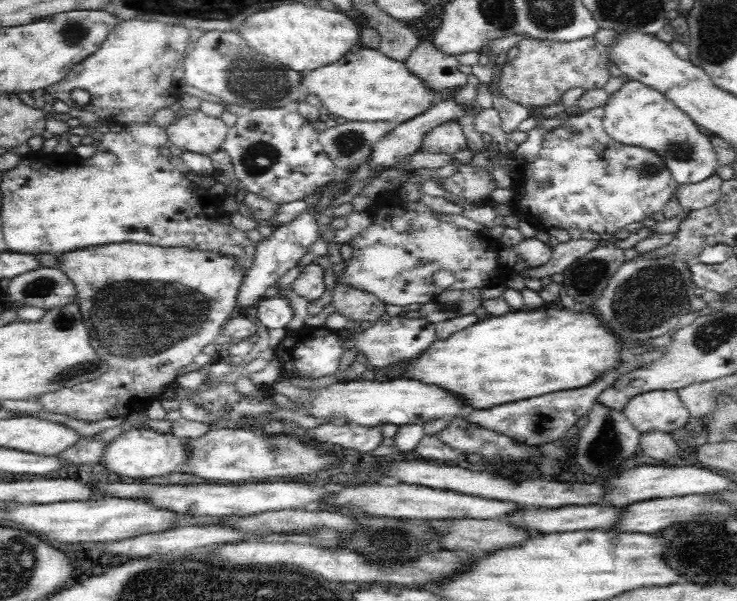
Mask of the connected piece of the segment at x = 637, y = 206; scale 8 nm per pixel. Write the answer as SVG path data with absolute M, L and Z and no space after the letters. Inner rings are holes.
M596 106L596 108L590 108L590 110L578 110L569 111L563 115L563 119L566 124L572 125L578 129L578 134L570 134L565 126L556 126L556 128L550 129L550 132L542 134L542 146L539 154L536 156L536 160L532 163L519 163L515 170L512 172L516 183L513 189L516 191L516 197L513 200L511 206L513 208L513 214L520 217L520 220L527 220L535 225L537 228L562 228L562 230L579 230L580 232L598 232L598 234L615 234L620 228L626 228L628 224L632 222L641 222L650 218L652 214L660 212L664 205L676 195L679 185L672 178L671 170L664 164L664 157L656 153L656 151L643 146L626 146L613 141L603 127L603 117L605 114L605 106Z

